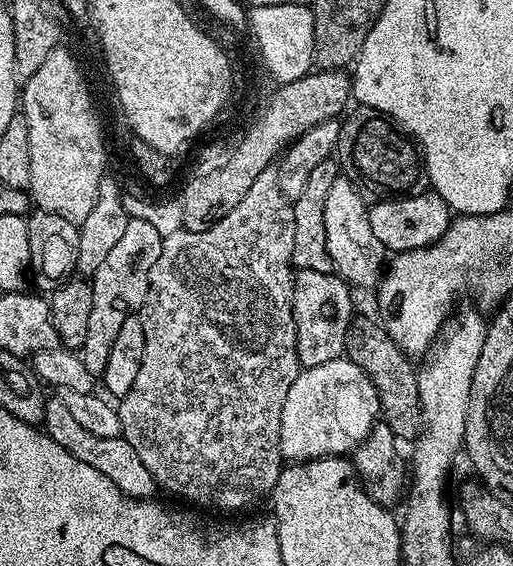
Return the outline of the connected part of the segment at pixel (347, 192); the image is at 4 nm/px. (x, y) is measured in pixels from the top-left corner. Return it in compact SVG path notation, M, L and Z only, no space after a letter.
M338 177L331 181L327 201L323 201L323 229L327 233L327 253L333 262L333 271L354 288L376 288L387 266L387 252L383 241L371 229L366 196L350 179Z

